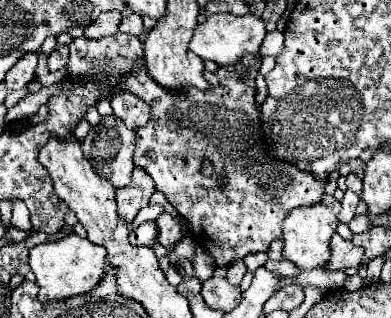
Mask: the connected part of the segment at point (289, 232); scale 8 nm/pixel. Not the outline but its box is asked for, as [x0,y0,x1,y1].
[283,194,341,270]

